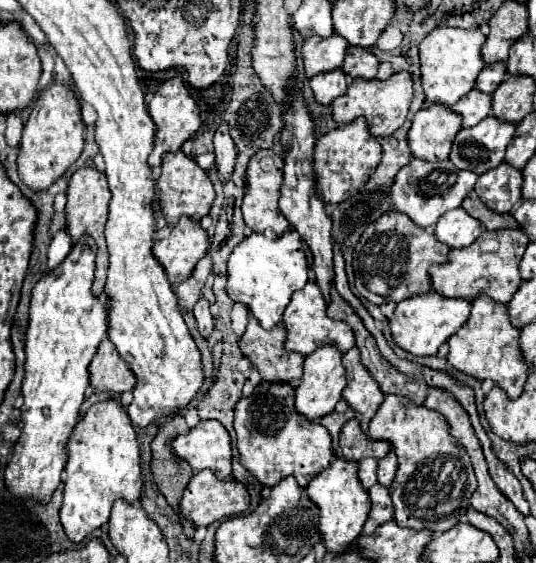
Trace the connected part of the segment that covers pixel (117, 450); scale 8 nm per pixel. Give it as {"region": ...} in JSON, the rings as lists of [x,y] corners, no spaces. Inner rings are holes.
{"region":[[[106,400],[94,404],[74,426],[74,432],[66,442],[66,452],[66,484],[60,522],[70,542],[80,544],[88,534],[108,522],[114,500],[122,498],[132,504],[140,498],[140,450],[136,432],[124,408],[116,400]]]}

